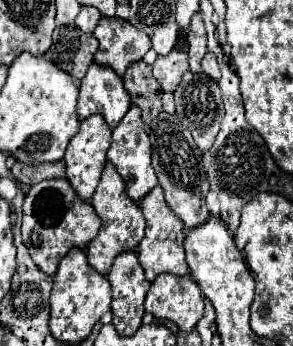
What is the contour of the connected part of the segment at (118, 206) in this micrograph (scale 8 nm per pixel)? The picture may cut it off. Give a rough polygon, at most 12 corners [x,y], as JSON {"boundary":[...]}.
{"boundary":[[105,164],[91,204],[103,220],[87,246],[107,274],[115,256],[135,250],[147,226],[113,164]]}

